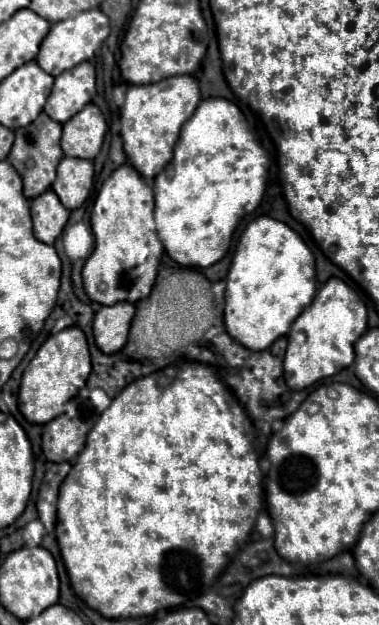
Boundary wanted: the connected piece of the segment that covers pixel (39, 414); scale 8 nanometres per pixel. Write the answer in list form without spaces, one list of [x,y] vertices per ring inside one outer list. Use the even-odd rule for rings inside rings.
[[[79,327],[63,329],[51,335],[27,365],[19,387],[19,409],[29,423],[49,423],[63,413],[63,405],[85,387],[91,373],[91,357],[85,333]]]

